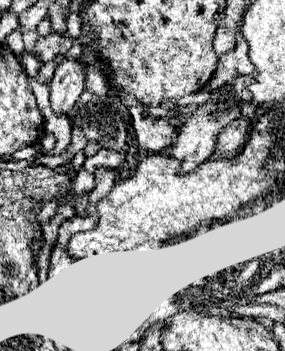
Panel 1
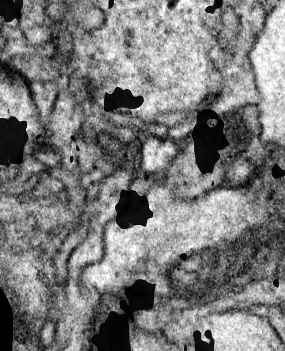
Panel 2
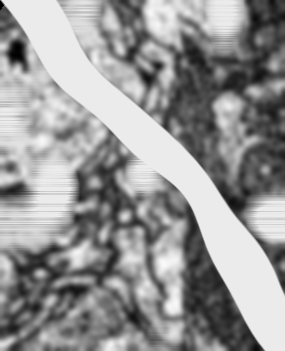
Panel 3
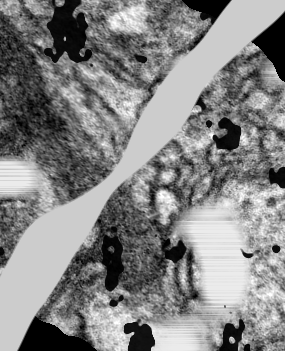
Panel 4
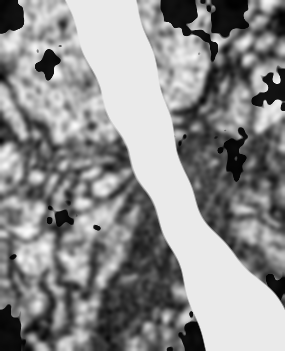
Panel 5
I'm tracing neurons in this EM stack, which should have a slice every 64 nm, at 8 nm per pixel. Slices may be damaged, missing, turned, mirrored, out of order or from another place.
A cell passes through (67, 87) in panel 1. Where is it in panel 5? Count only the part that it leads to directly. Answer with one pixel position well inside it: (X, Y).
(3, 172)

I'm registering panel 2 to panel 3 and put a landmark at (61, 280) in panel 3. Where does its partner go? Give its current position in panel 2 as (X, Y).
(48, 177)

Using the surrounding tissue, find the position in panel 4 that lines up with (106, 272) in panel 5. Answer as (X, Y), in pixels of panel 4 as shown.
(51, 76)

